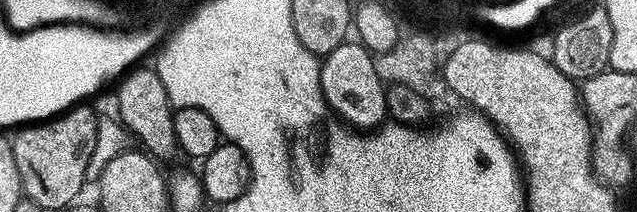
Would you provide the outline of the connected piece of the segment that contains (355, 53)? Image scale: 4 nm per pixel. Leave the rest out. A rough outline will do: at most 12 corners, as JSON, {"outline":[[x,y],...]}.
{"outline":[[357,40],[324,55],[325,105],[368,132],[386,121],[374,55]]}

